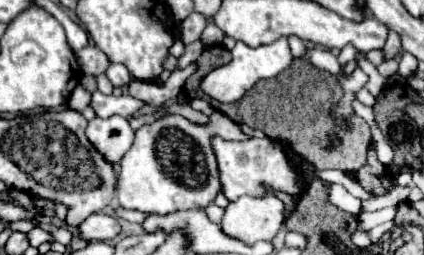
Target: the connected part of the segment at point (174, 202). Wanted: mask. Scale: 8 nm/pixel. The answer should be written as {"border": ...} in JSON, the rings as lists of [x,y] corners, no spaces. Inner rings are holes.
{"border":[[[214,111],[214,117],[208,125],[196,125],[180,115],[166,115],[150,125],[144,125],[136,131],[136,141],[132,149],[122,157],[116,195],[124,209],[136,209],[142,213],[168,215],[184,209],[202,209],[208,207],[218,191],[218,167],[216,157],[210,145],[212,135],[224,139],[246,139],[246,135],[220,111]],[[190,131],[200,131],[200,151],[198,141]]]}

